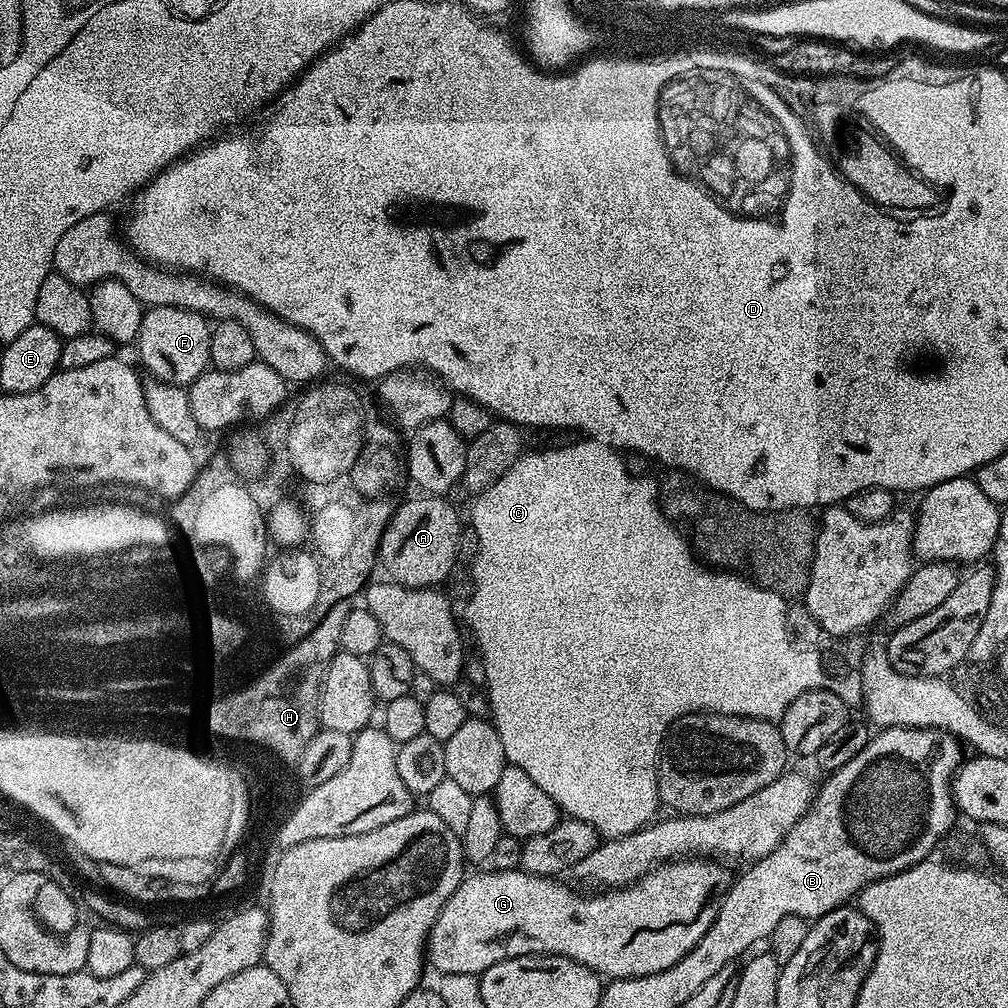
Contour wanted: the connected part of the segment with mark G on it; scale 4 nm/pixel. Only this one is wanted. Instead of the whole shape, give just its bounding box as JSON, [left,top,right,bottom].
[426,858,730,981]

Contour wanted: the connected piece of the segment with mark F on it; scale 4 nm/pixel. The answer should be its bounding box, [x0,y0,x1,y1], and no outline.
[134,306,211,386]

